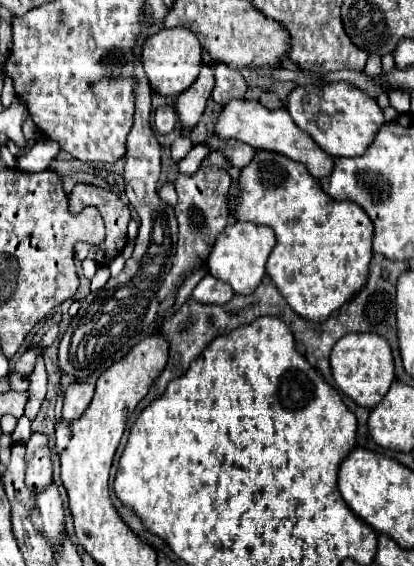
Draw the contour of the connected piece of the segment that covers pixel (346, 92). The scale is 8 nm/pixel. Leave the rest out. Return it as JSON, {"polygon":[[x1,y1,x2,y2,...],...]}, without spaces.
{"polygon":[[347,81,327,83,325,87,295,87,289,95,287,111,293,121,311,135,311,139,333,157,359,157,373,143,379,127,383,127,383,109,373,97,359,91]]}

